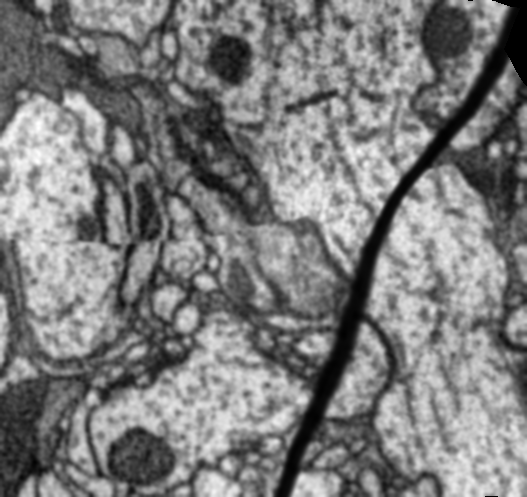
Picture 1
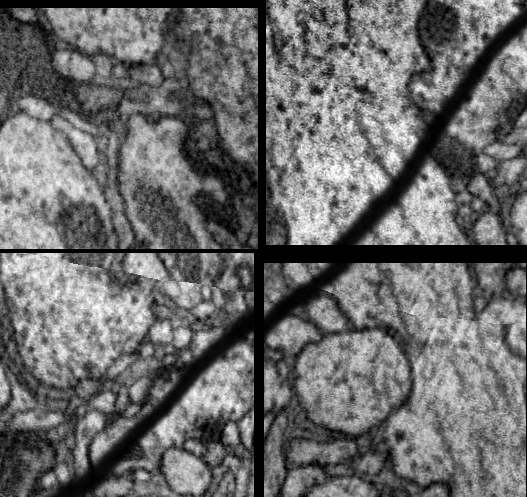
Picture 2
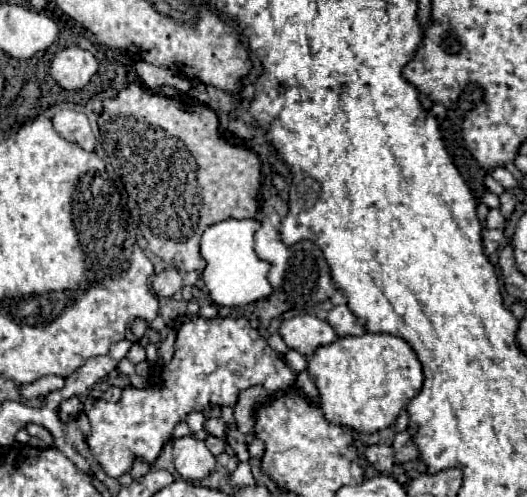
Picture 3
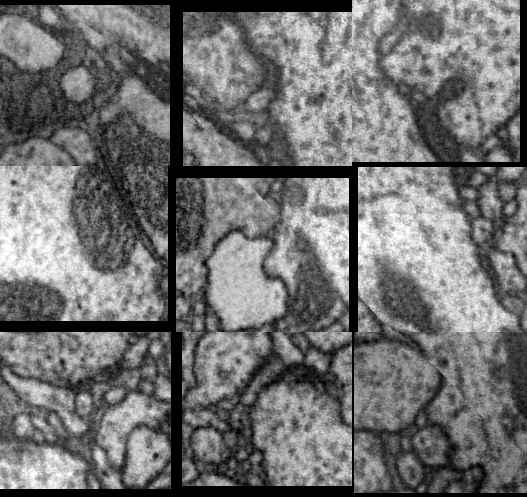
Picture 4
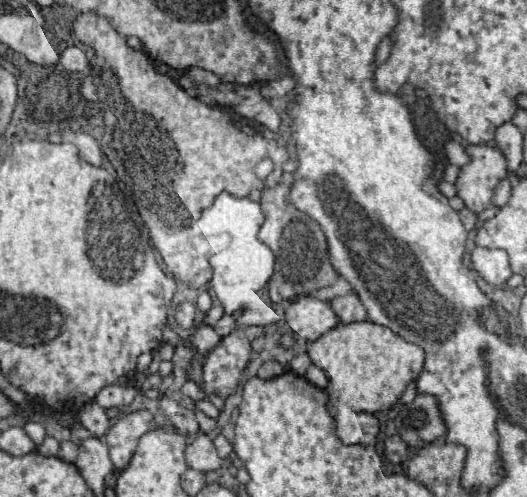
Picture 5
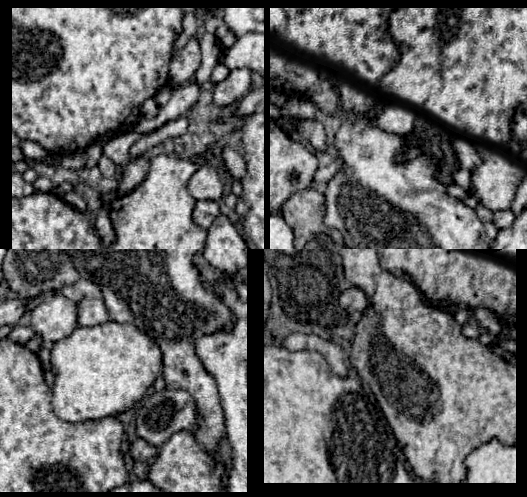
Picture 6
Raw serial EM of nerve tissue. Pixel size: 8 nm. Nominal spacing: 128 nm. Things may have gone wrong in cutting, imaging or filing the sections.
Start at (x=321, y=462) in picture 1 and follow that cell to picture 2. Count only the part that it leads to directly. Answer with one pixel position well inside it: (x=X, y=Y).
(x=371, y=463)

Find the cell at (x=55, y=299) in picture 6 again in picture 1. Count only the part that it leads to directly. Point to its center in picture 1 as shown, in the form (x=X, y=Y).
(x=320, y=349)

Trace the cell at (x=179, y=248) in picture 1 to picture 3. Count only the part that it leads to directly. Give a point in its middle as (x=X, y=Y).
(x=166, y=283)

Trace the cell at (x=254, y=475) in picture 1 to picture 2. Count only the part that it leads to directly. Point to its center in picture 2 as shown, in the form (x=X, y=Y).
(x=215, y=452)

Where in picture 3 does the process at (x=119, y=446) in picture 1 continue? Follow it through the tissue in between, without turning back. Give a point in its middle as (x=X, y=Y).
(x=215, y=359)

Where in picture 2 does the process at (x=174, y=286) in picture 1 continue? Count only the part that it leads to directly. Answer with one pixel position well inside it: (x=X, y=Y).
(x=162, y=334)

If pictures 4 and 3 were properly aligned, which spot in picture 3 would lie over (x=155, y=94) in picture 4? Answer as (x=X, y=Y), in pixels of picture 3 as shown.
(x=151, y=80)

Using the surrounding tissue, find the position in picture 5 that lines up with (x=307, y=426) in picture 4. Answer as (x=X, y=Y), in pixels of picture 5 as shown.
(x=302, y=444)

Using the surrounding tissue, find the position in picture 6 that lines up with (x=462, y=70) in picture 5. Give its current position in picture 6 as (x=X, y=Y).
(x=471, y=105)

